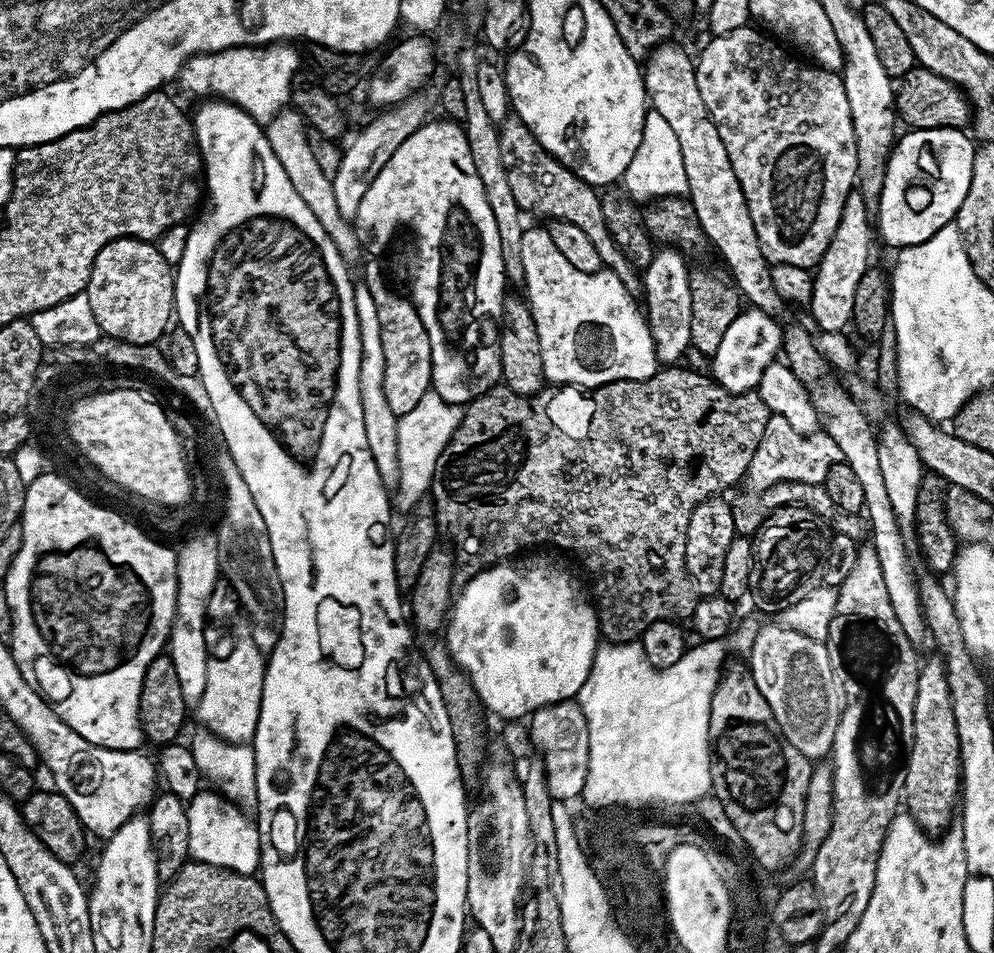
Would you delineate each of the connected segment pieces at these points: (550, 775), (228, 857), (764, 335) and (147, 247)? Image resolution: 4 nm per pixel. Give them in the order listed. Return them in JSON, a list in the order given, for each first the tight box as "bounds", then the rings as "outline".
[{"bounds":[528,699,590,802],"outline":[[[575,699],[559,700],[557,704],[547,704],[532,713],[528,724],[529,734],[532,736],[533,749],[544,764],[546,786],[550,786],[553,800],[565,802],[579,801],[584,794],[586,774],[590,770],[590,730],[586,726],[586,714],[582,714],[579,703]]]},{"bounds":[187,790,260,875],"outline":[[[201,790],[187,805],[187,821],[190,827],[189,857],[199,864],[216,865],[232,872],[255,875],[260,864],[260,832],[255,823],[249,817],[247,819],[247,815],[237,805],[227,802],[212,790]]]},{"bounds":[710,306,782,394],"outline":[[[751,306],[745,307],[734,323],[726,329],[726,335],[722,338],[718,350],[710,358],[712,364],[711,379],[725,392],[737,394],[748,394],[748,391],[759,389],[762,382],[762,370],[770,366],[781,355],[782,352],[782,324],[779,324],[775,315],[763,312]]]},{"bounds":[86,236,176,344],"outline":[[[127,236],[102,246],[102,250],[98,250],[98,258],[94,258],[86,291],[90,298],[90,307],[94,310],[94,319],[105,336],[113,336],[114,339],[128,343],[155,344],[160,340],[160,335],[163,337],[169,331],[168,323],[173,323],[176,307],[174,268],[166,262],[157,245],[147,240]]]}]

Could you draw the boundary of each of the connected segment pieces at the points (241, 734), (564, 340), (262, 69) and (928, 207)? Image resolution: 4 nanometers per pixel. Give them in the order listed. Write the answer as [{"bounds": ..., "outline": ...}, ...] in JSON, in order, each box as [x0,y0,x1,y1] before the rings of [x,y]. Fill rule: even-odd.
[{"bounds":[194,638,265,744],"outline":[[[251,638],[245,639],[245,644],[240,644],[229,656],[221,660],[209,659],[206,670],[206,690],[202,690],[202,698],[194,705],[194,716],[201,720],[203,727],[213,732],[231,744],[247,744],[256,736],[258,718],[262,710],[262,682],[264,681],[265,653]]]},{"bounds":[522,227,658,390],"outline":[[[529,227],[522,234],[522,270],[524,271],[523,287],[525,289],[528,288],[526,299],[534,314],[534,322],[538,326],[538,342],[542,346],[542,370],[544,371],[544,379],[549,385],[579,386],[585,390],[591,390],[593,388],[601,388],[604,384],[609,384],[615,380],[645,380],[656,373],[658,370],[658,361],[645,313],[642,311],[637,297],[633,293],[628,292],[626,286],[622,286],[622,282],[611,270],[601,270],[598,272],[574,270],[574,266],[570,266],[570,262],[566,262],[565,256],[558,254],[558,246],[554,246],[550,234],[543,227]]]},{"bounds":[178,42,302,126],"outline":[[[273,42],[267,46],[227,48],[221,52],[191,56],[179,74],[178,84],[196,96],[204,96],[200,98],[219,98],[236,104],[250,114],[250,118],[266,126],[279,112],[289,107],[292,81],[302,64],[301,53],[292,48],[295,47],[288,42]]]},{"bounds":[874,128,977,250],"outline":[[[913,128],[905,131],[905,136],[902,135],[895,141],[895,145],[891,150],[891,155],[887,161],[885,168],[885,180],[882,186],[879,205],[876,209],[874,218],[875,227],[878,229],[878,236],[885,240],[892,247],[892,250],[907,248],[910,244],[918,242],[926,242],[926,238],[930,238],[938,230],[942,230],[942,226],[953,223],[956,218],[956,212],[962,206],[962,198],[966,198],[966,190],[970,190],[970,178],[974,170],[974,158],[976,157],[977,145],[974,143],[973,137],[969,135],[964,128]]]}]

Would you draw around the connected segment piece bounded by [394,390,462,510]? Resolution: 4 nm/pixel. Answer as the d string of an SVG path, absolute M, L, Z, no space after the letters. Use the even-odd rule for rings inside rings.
M436 392L422 394L418 406L410 410L410 414L398 419L398 474L394 500L404 510L412 509L419 500L429 495L434 478L434 466L438 466L438 458L442 450L450 442L450 438L458 430L462 408L459 404L446 402ZM400 503L400 504L399 504Z

